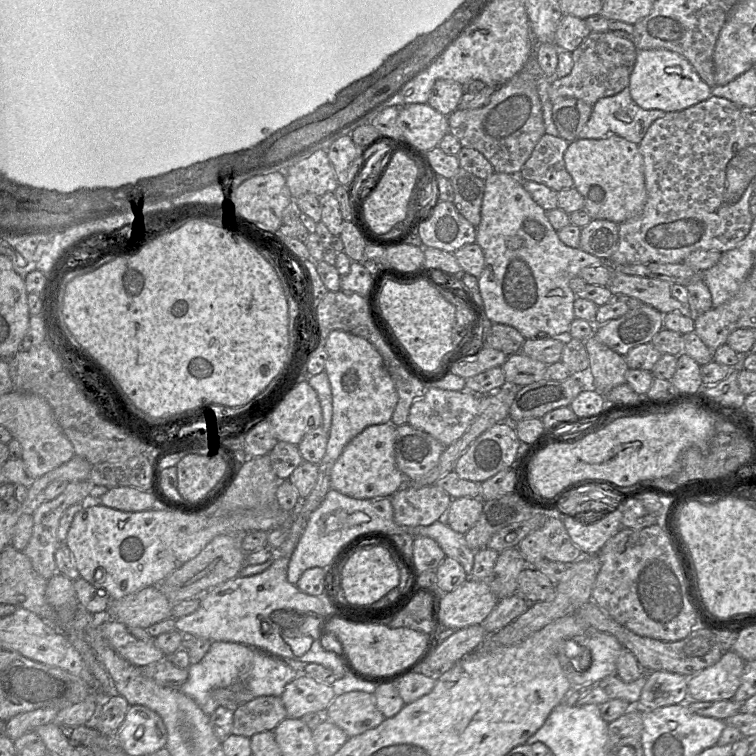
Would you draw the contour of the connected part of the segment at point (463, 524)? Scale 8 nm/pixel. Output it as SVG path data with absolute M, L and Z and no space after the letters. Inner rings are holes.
M453 498L449 508L439 520L446 522L454 531L466 534L478 521L483 503L480 498Z

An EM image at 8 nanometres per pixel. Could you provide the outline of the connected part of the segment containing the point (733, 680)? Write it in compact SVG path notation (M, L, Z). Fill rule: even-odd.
M734 651L724 652L716 664L688 678L688 701L732 700L740 686L745 663Z

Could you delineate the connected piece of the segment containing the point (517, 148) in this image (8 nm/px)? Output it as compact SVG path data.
M533 37L532 41L534 55L529 58L518 74L496 88L486 105L476 109L456 109L448 116L449 133L459 140L462 147L473 148L482 153L492 164L495 172L518 175L539 139L546 134L541 101L538 95L538 79L544 77L545 74L535 56L538 43L534 41Z

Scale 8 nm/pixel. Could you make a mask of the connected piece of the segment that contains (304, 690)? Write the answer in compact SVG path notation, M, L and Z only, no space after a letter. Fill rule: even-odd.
M299 674L285 686L280 697L288 717L302 718L311 712L324 713L337 692L337 687L320 682L307 674Z

